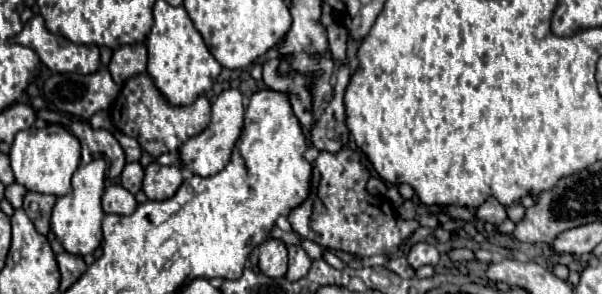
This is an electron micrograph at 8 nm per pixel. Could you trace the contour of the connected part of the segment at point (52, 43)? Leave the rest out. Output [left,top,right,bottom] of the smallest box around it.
[16,16,100,74]

